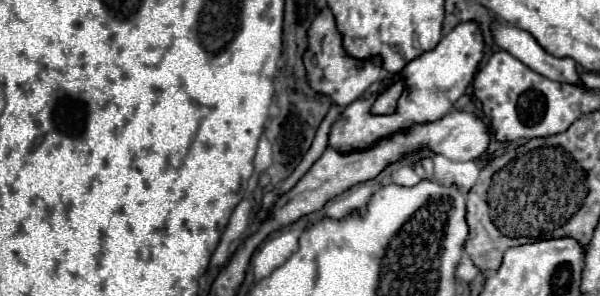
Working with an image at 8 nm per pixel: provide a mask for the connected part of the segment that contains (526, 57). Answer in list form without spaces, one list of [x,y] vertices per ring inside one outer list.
[[[498,21],[492,23],[492,35],[494,41],[520,59],[524,65],[528,65],[532,71],[558,81],[558,83],[574,83],[576,87],[584,87],[578,75],[576,61],[570,57],[554,57],[548,51],[544,51],[538,41],[524,29],[518,29],[514,25],[502,25]]]

